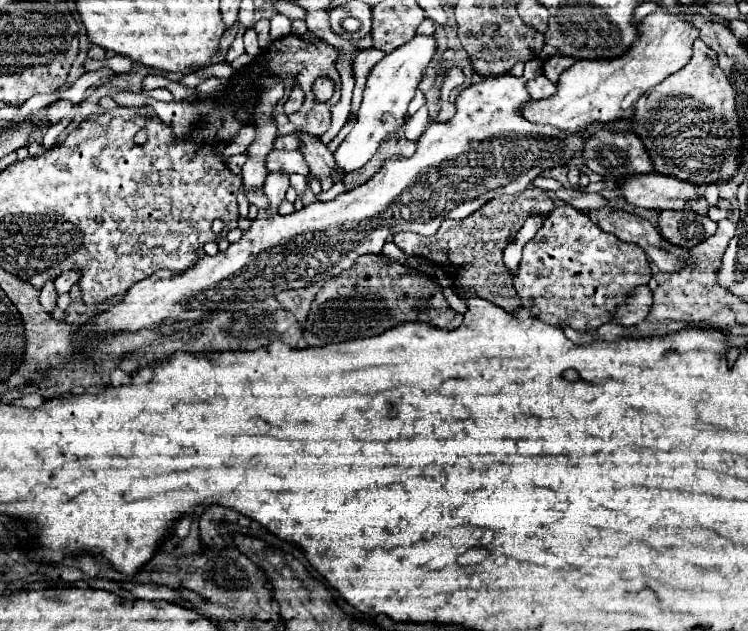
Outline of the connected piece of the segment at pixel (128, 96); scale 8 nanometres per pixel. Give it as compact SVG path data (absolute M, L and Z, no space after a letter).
M118 91L114 95L114 101L122 107L140 107L146 105L146 95L144 93L132 93L132 91Z

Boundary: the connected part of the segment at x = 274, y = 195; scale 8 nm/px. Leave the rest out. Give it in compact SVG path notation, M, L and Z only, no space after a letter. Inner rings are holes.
M274 171L266 177L266 183L264 183L264 193L268 195L270 203L272 203L272 211L278 209L280 201L284 199L286 195L286 189L290 187L290 173L284 173L284 171Z

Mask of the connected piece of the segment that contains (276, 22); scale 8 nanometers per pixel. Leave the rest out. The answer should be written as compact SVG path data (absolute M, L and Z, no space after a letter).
M282 14L275 15L270 20L270 31L279 31L279 35L287 35L291 31L291 20Z

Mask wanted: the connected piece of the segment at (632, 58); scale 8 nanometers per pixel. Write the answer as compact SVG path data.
M656 9L644 17L638 27L638 39L626 55L618 59L582 59L570 69L562 71L556 93L526 103L522 113L528 121L538 125L552 125L564 133L582 133L594 123L614 123L618 119L630 119L636 101L654 85L662 83L668 75L680 71L692 59L692 43L698 39L698 29L692 27L682 15Z

